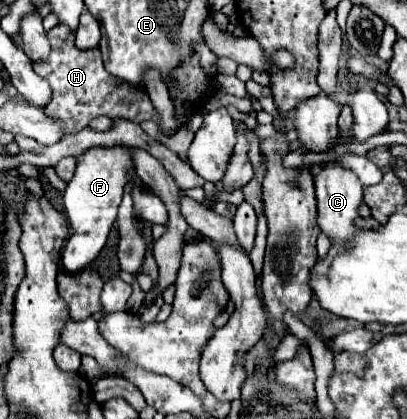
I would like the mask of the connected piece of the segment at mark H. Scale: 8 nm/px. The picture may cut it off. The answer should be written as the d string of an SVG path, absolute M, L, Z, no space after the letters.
M63 25L53 27L47 33L47 37L51 43L51 57L43 65L33 65L33 69L39 77L47 79L53 89L53 95L45 107L45 113L49 117L61 119L65 123L67 133L77 133L77 131L85 129L89 125L89 121L99 115L105 115L111 119L123 117L123 119L129 119L135 123L141 123L145 119L153 119L153 121L159 119L155 109L153 109L153 117L151 117L151 101L149 101L145 89L127 85L123 79L111 77L103 69L101 53L97 47L87 49L87 51L77 49L75 37L67 37L67 29L63 29Z

